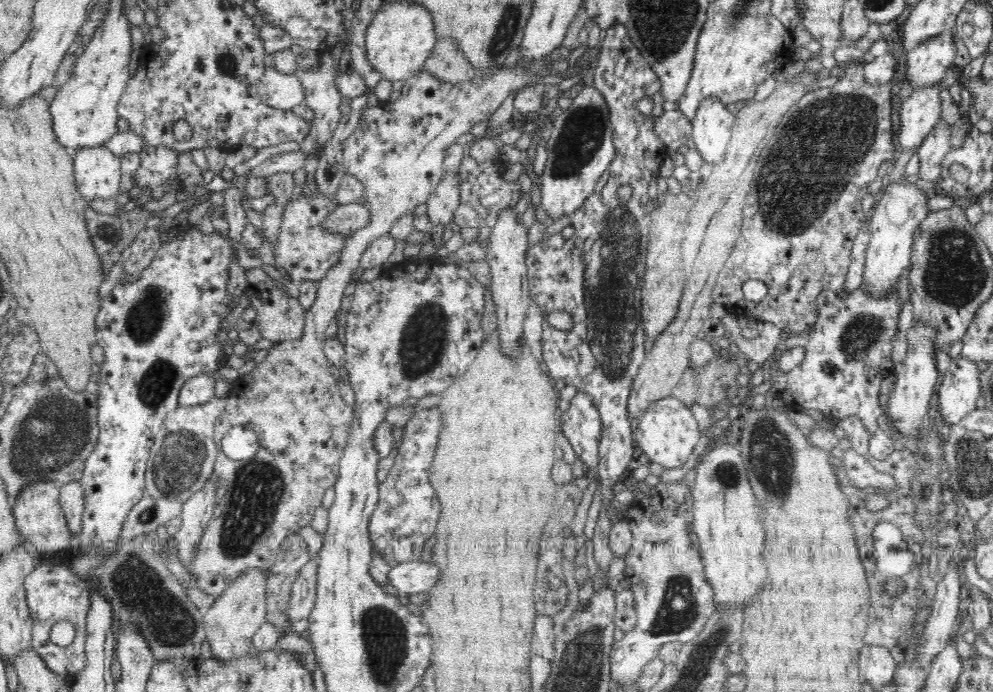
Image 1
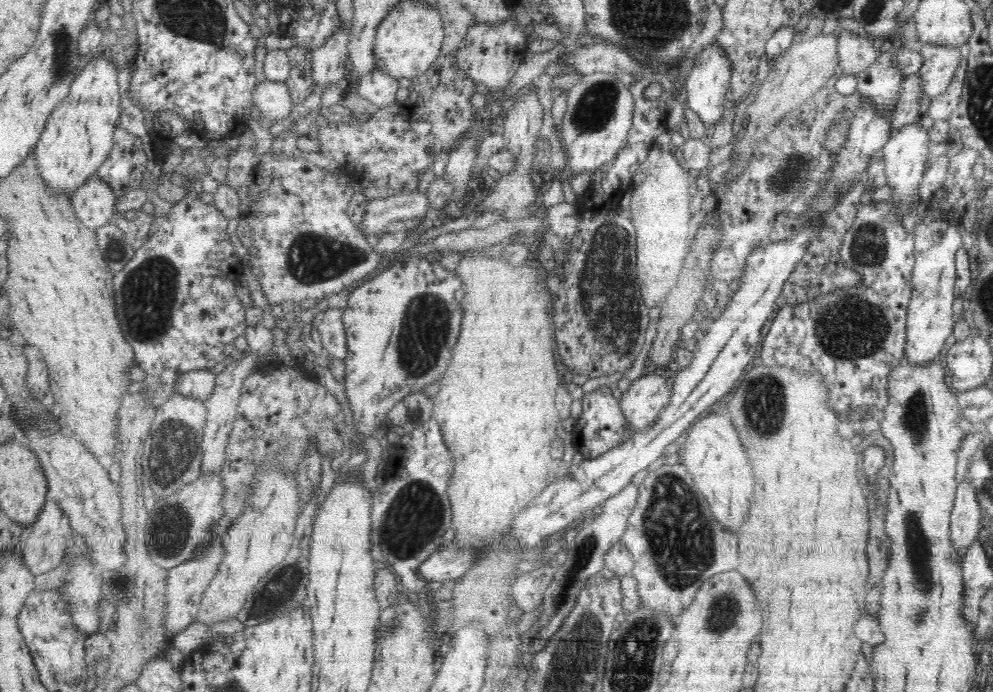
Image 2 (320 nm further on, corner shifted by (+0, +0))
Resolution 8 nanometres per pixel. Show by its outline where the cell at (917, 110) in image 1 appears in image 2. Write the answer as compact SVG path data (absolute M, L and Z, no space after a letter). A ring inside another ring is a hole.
M922 45L918 49L922 55L918 74L923 84L923 102L927 105L950 86L962 58L961 47Z

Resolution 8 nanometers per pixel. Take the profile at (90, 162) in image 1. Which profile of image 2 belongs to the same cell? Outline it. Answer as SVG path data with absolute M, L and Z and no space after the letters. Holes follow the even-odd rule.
M96 173L70 194L70 201L80 222L91 230L114 221L116 209L123 205Z

